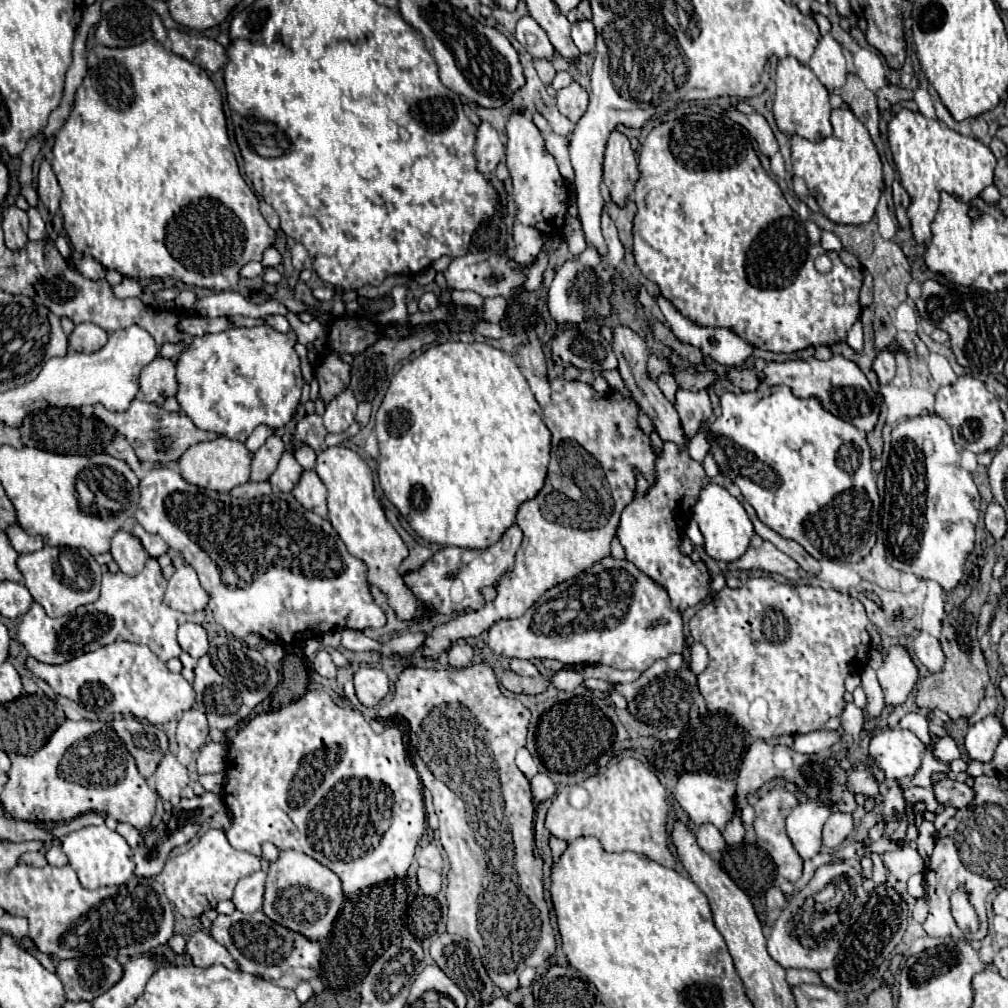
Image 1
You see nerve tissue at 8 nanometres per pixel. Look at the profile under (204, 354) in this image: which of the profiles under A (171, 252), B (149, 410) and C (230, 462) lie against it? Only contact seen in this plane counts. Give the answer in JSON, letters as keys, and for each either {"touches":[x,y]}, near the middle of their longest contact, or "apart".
{"A":"apart","B":{"touches":[197,426]},"C":{"touches":[233,438]}}

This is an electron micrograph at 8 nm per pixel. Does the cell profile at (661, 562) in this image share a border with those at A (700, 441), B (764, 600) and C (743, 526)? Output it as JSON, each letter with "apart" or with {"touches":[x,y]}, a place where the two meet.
{"A":{"touches":[692,458]},"B":{"touches":[701,603]},"C":{"touches":[699,492]}}

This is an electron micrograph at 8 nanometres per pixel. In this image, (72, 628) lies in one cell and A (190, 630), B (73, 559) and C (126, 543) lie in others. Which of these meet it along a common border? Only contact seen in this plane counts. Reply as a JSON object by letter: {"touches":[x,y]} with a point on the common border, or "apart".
{"A":{"touches":[177,639]},"B":{"touches":[76,608]},"C":{"touches":[136,574]}}

